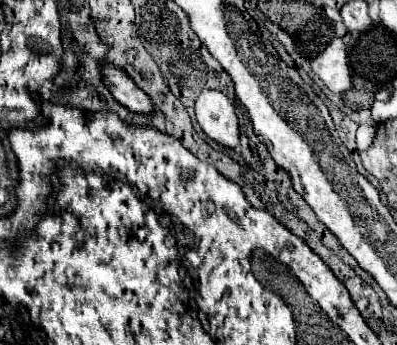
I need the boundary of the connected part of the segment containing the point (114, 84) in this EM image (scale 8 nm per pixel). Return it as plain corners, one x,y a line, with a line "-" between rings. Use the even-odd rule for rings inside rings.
105,65
103,77
105,77
105,85
109,87
113,97
123,107
127,107
131,113
137,113
137,115
153,115
153,111
155,111
153,101
149,99
149,95
145,91
141,91
133,83
133,79
125,71
121,71
113,65

